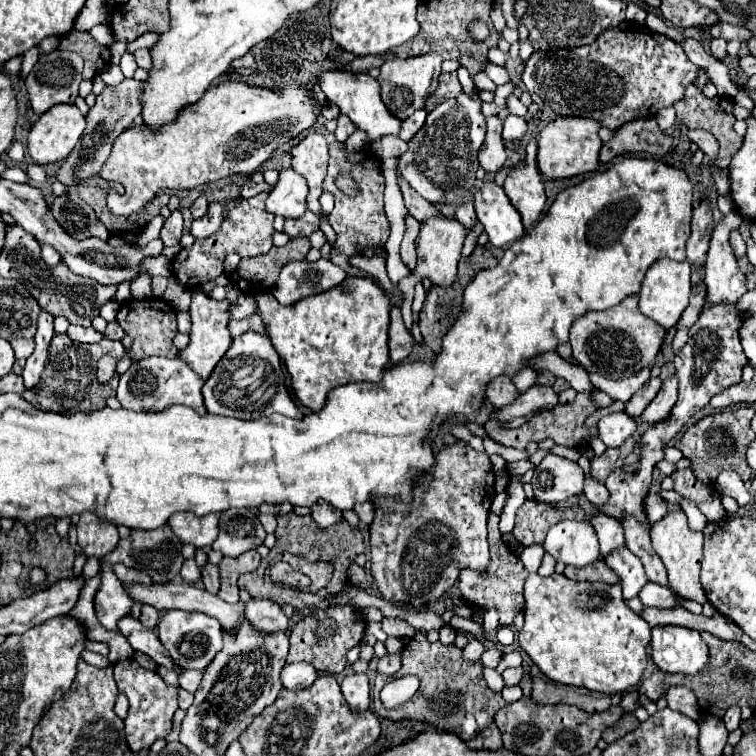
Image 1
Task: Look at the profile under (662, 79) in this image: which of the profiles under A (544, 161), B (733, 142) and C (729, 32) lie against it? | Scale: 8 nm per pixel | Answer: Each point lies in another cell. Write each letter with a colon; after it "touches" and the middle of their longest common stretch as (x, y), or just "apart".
A: touches (581, 117)
B: touches (683, 95)
C: apart

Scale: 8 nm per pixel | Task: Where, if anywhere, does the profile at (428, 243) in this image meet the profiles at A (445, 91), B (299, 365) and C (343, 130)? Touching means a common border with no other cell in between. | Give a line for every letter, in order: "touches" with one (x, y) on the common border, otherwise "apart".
A: apart
B: apart
C: apart

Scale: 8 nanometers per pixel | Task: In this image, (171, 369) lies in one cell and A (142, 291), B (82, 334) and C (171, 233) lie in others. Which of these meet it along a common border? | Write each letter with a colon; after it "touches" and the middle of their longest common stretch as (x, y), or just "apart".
A: apart
B: apart
C: apart

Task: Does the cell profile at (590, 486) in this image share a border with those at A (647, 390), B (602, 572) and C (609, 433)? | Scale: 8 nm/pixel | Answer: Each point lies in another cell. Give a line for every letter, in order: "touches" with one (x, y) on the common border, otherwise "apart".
A: apart
B: apart
C: apart

